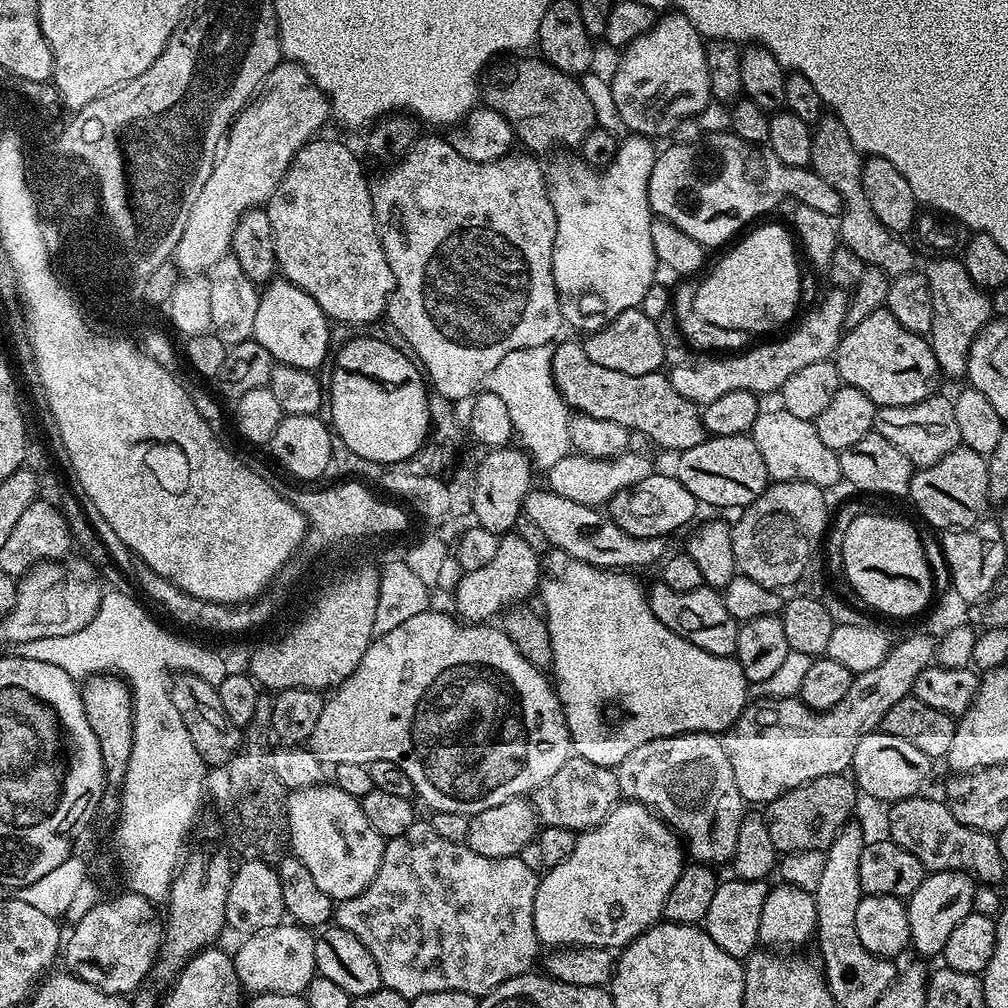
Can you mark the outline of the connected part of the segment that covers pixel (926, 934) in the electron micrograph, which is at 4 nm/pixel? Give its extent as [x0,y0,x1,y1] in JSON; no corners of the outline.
[906,872,977,957]

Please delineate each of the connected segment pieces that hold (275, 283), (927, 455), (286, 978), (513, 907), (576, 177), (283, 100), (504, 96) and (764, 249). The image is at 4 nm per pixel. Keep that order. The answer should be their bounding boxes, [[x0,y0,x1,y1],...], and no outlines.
[[252,278,330,372],[874,394,961,469],[234,922,317,996],[334,822,538,1002],[547,135,658,334],[174,64,330,273],[483,54,597,154],[694,223,801,334]]

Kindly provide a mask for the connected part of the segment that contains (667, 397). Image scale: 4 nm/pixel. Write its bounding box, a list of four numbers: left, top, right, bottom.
[552,341,706,454]

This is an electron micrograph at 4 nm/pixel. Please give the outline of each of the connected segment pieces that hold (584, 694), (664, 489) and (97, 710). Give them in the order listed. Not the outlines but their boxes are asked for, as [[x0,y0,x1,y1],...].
[[538,550,750,769],[606,474,698,538],[80,674,134,785]]

